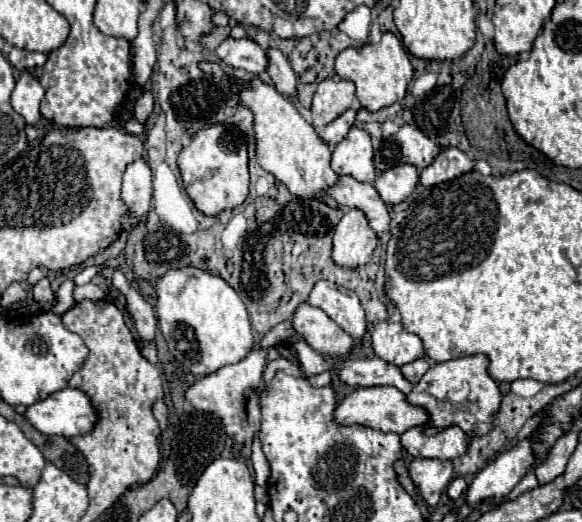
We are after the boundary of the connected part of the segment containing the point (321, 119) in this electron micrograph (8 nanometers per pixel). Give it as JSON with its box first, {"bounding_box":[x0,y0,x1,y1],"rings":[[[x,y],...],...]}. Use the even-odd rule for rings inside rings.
{"bounding_box":[312,76,354,128],"rings":[[[332,76],[318,84],[318,90],[312,100],[312,124],[316,128],[324,128],[334,118],[344,114],[354,104],[354,84]]]}

